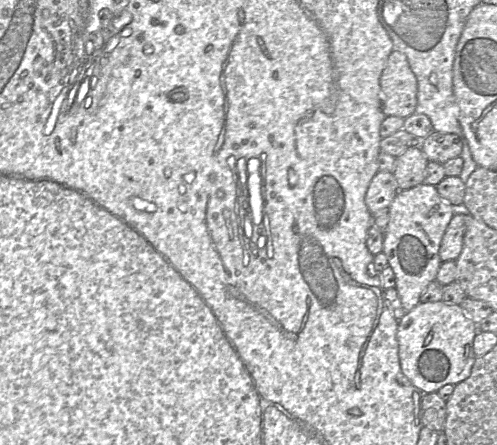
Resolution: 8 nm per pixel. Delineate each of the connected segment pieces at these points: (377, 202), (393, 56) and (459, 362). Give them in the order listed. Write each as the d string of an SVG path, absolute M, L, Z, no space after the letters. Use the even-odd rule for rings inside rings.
M378 171L372 178L365 194L365 204L371 215L389 208L398 191L393 173Z
M391 52L380 77L380 88L385 116L405 119L415 113L418 84L405 54Z
M443 301L418 303L399 319L398 356L402 373L421 393L437 392L441 387L456 385L467 379L477 358L473 341L476 325L458 304Z

